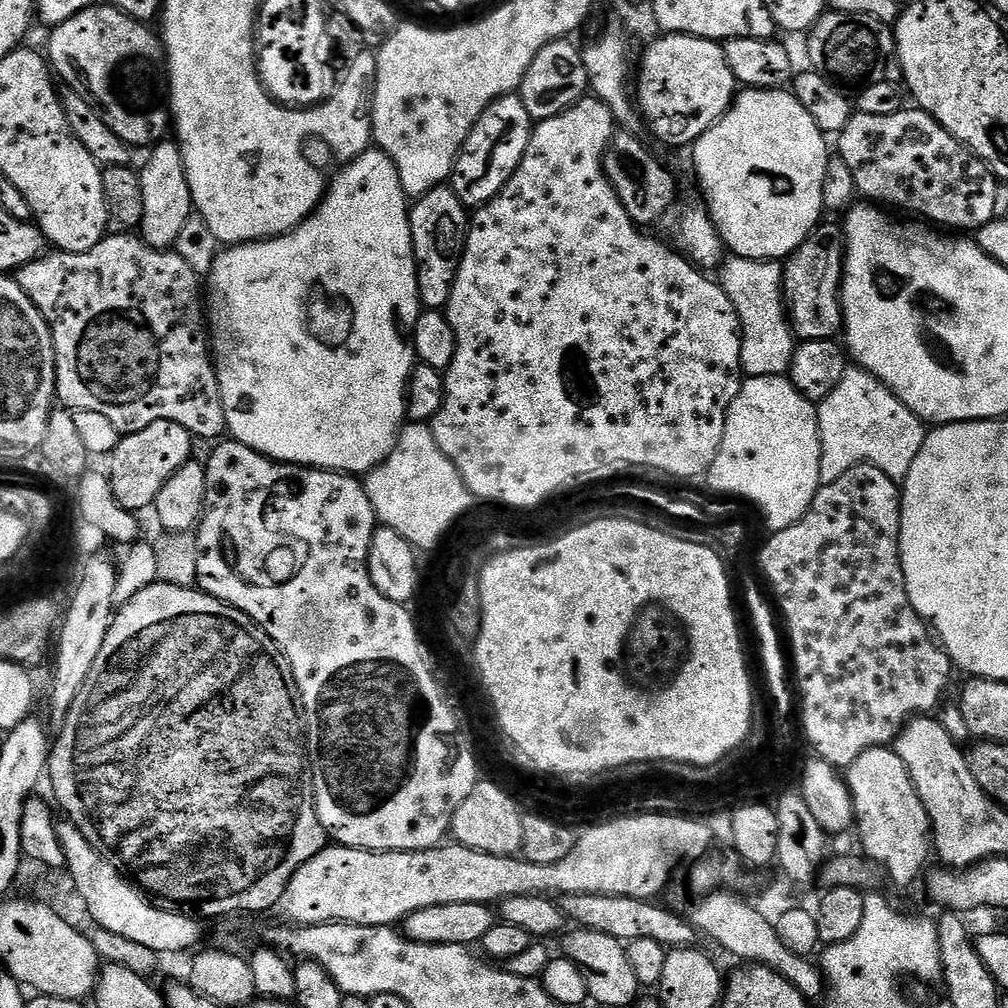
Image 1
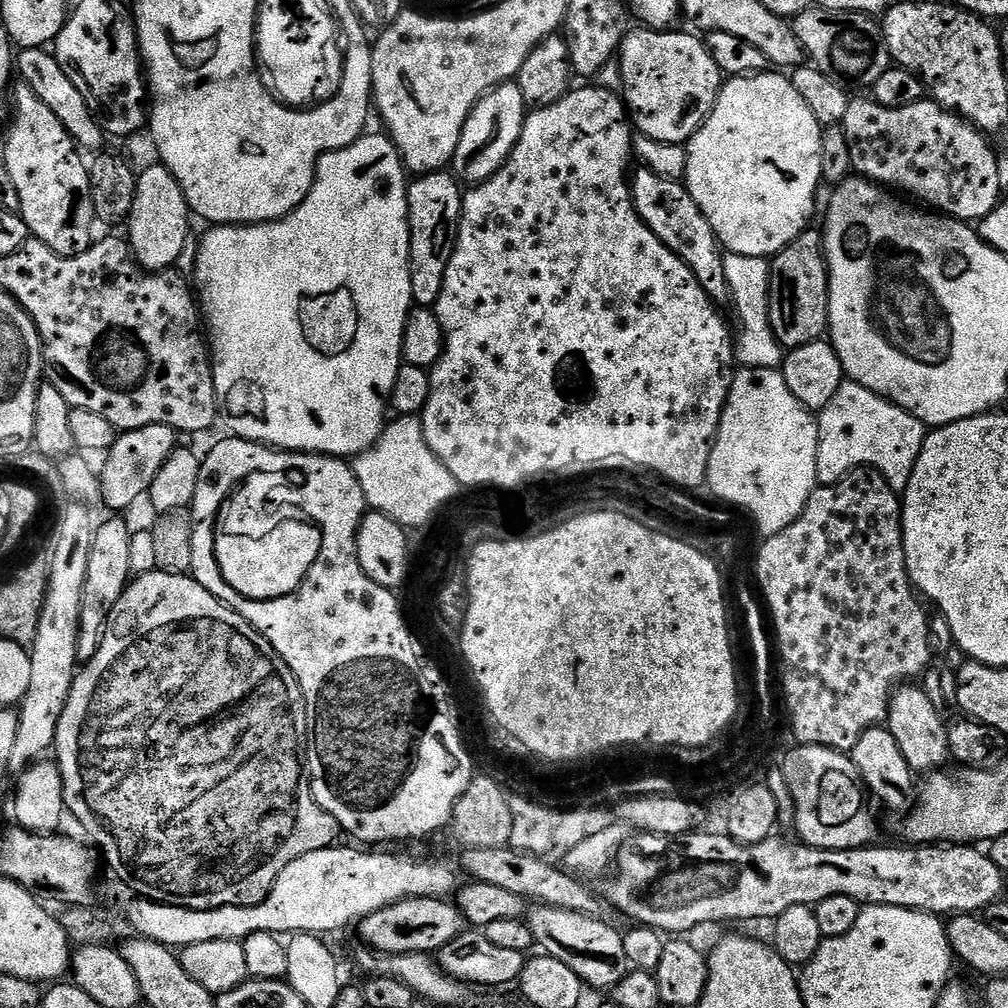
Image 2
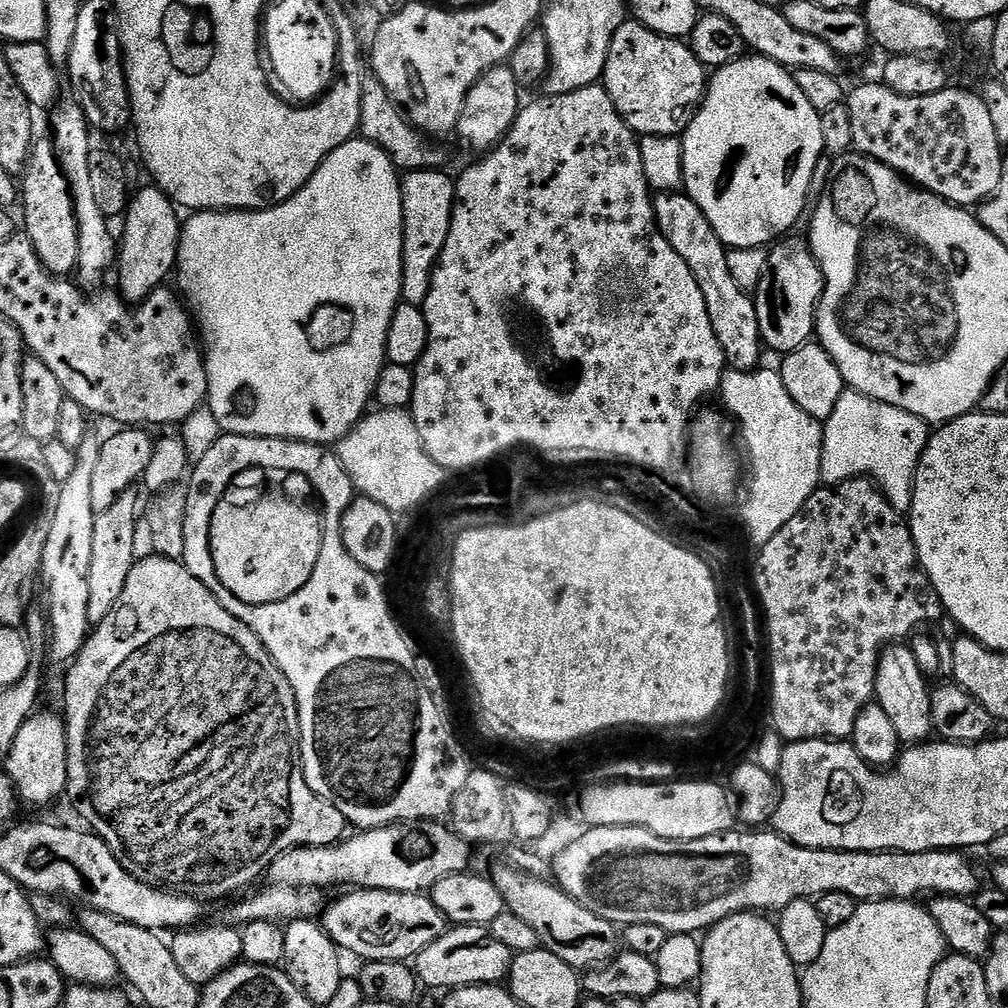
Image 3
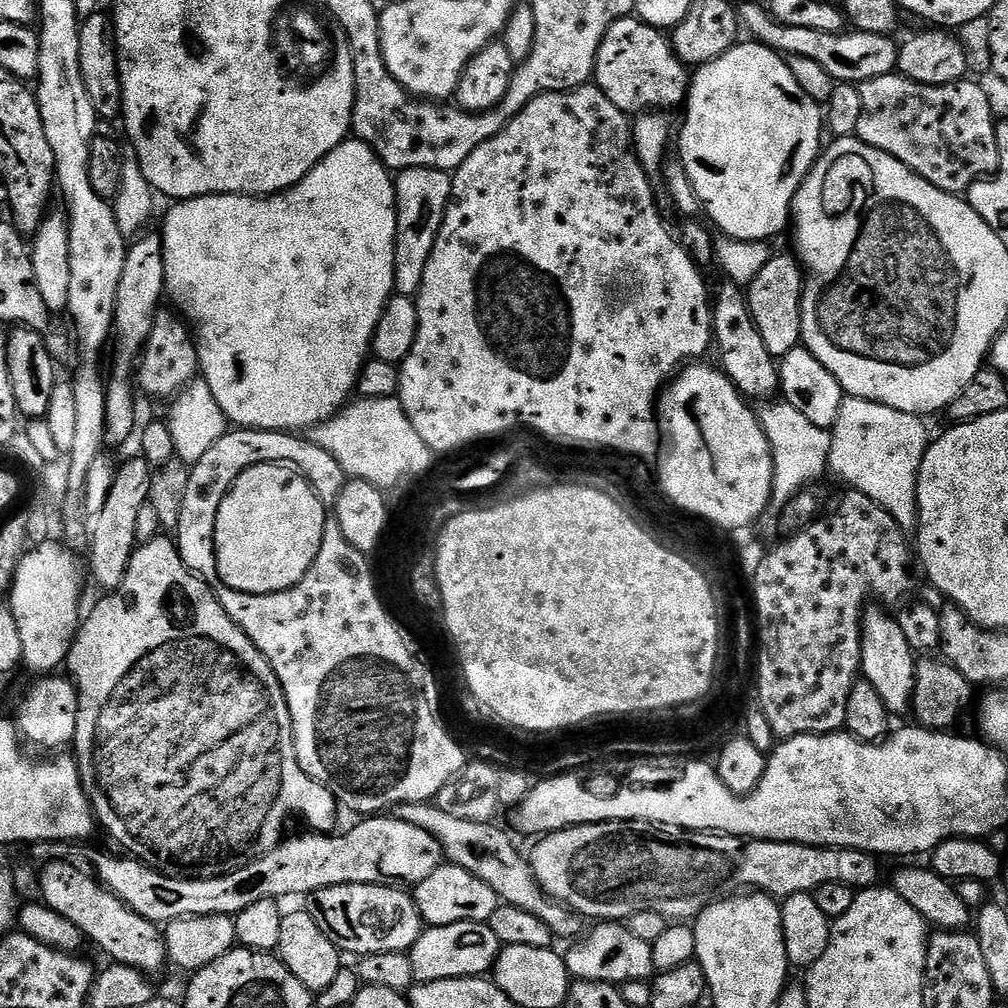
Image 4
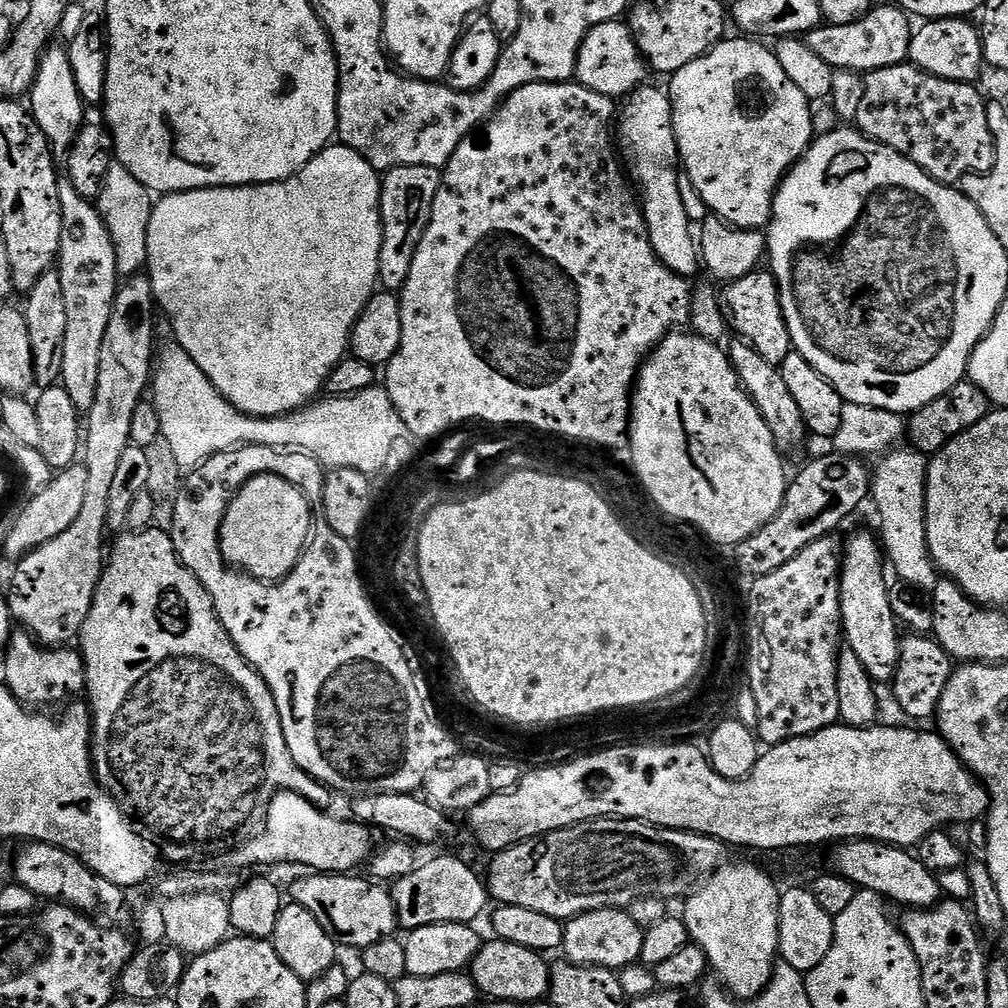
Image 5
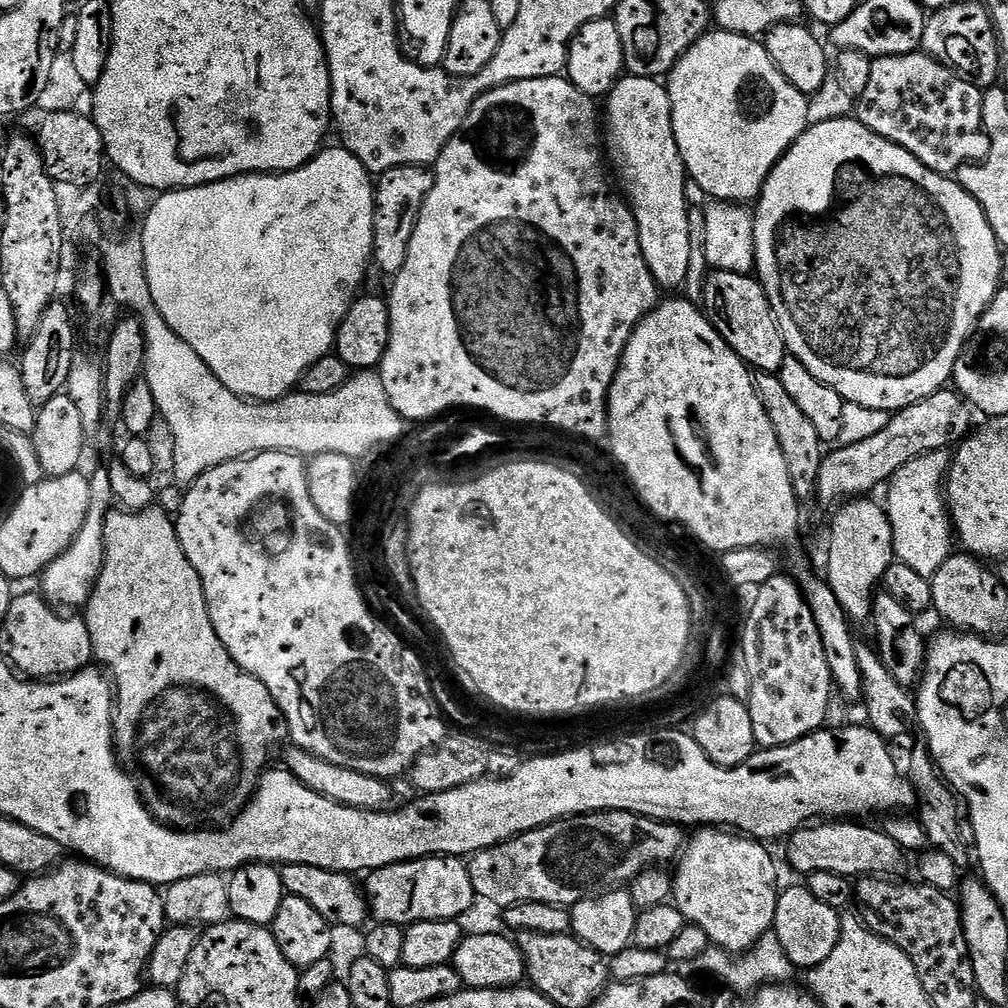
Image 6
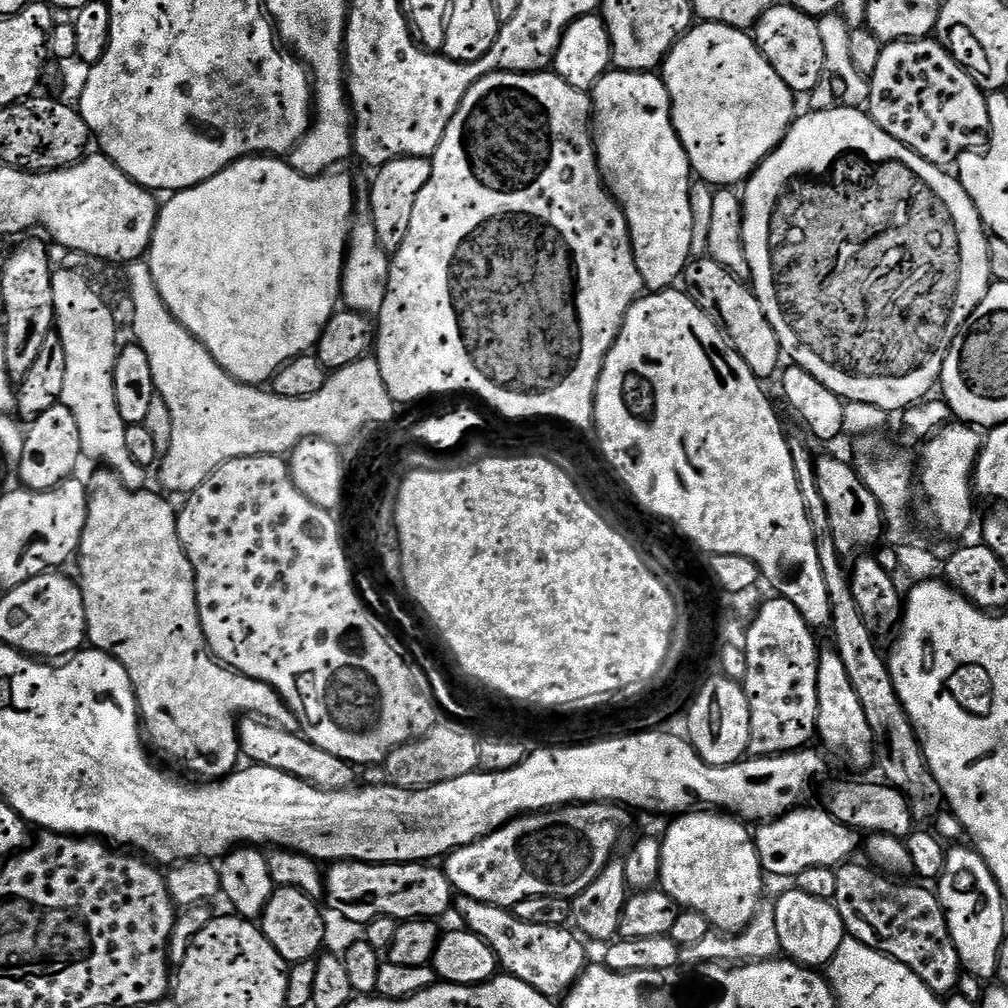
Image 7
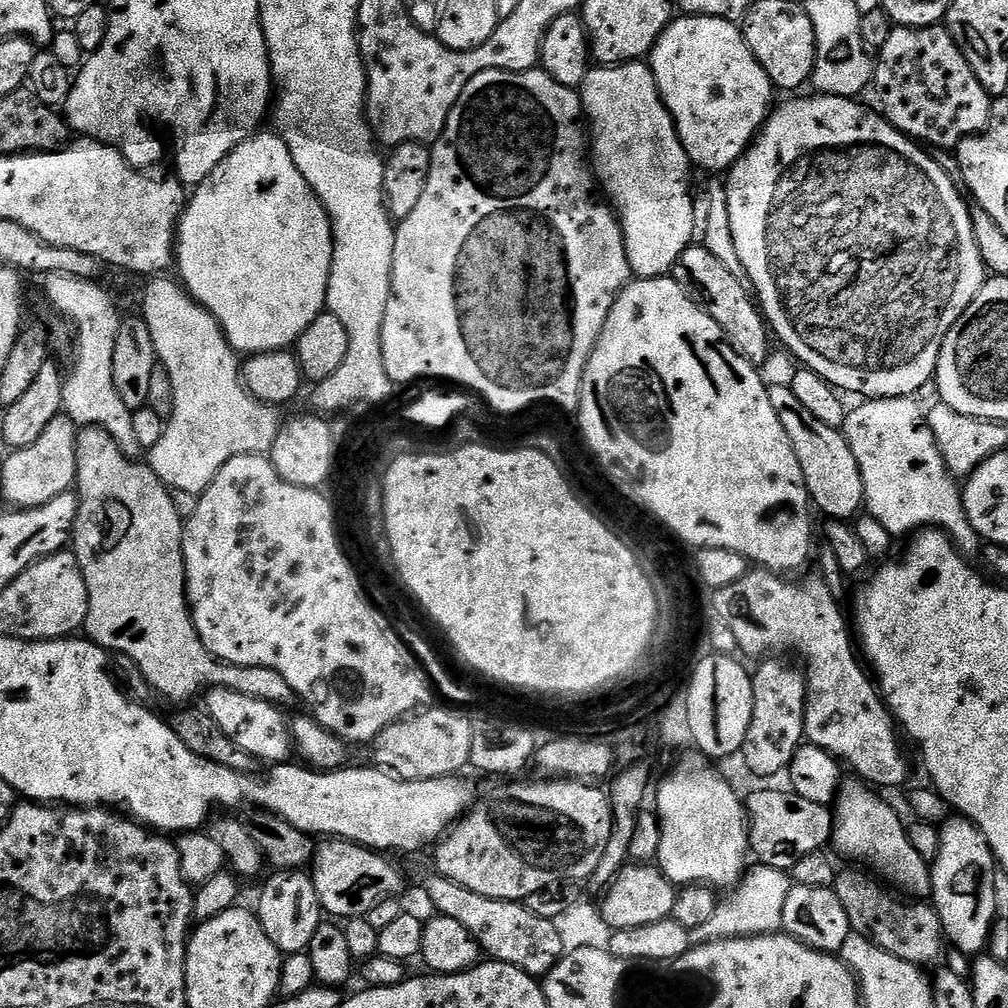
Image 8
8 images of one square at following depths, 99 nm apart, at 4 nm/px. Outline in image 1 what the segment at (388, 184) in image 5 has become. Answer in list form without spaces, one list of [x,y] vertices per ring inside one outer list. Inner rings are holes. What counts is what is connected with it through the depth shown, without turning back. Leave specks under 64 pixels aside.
[[[441,186],[430,190],[411,205],[408,221],[416,255],[420,303],[428,310],[447,309],[456,277],[456,268],[460,265],[464,242],[468,239],[469,209],[458,202],[451,187]]]

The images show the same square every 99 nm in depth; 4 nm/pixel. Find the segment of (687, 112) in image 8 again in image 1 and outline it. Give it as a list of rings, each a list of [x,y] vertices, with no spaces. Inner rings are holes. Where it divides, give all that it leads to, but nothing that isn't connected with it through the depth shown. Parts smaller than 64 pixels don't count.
[[[744,88],[728,113],[700,135],[691,149],[696,176],[704,191],[703,203],[720,235],[720,242],[733,256],[751,260],[783,261],[821,223],[826,209],[822,202],[822,178],[830,159],[826,134],[816,125],[806,106],[791,91],[778,88]]]

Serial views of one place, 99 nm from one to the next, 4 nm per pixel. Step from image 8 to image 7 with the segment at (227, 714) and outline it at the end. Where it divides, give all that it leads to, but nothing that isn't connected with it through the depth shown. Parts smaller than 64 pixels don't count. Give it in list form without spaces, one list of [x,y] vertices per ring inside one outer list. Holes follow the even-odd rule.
[[[251,714],[239,717],[238,731],[240,751],[245,761],[261,764],[270,770],[282,770],[282,774],[290,774],[302,782],[312,784],[316,788],[324,788],[328,792],[341,792],[357,783],[357,765],[322,750],[322,746],[314,746],[307,736],[299,731],[279,728],[272,721]]]

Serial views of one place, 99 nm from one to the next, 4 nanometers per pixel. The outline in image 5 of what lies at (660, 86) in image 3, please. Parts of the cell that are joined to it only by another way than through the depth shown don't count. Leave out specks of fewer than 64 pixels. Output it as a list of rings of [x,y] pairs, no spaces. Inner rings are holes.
[[[607,20],[594,26],[588,31],[586,38],[582,38],[575,75],[575,79],[582,87],[603,96],[627,98],[647,81],[644,80],[647,76],[650,76],[650,69],[644,57],[640,55],[640,48],[636,45],[627,23]]]

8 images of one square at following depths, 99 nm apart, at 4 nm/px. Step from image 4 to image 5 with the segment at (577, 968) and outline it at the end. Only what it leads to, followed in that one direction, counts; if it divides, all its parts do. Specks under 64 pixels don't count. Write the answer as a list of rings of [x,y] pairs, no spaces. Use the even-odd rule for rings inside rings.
[[[625,909],[590,910],[581,916],[573,916],[564,924],[562,956],[571,964],[619,970],[640,960],[644,934],[645,929],[640,928],[638,922],[634,922],[634,918],[630,918]]]

